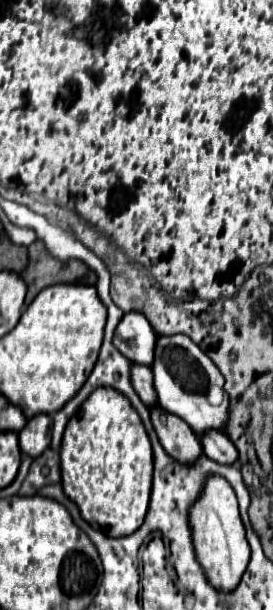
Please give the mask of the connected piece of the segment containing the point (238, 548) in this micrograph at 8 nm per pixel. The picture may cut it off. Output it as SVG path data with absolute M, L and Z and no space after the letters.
M208 478L202 498L198 498L194 510L190 510L190 524L194 526L194 548L198 554L198 562L202 562L210 584L220 590L234 590L250 562L250 546L238 512L236 494L224 478Z

